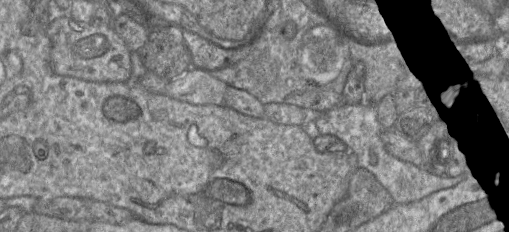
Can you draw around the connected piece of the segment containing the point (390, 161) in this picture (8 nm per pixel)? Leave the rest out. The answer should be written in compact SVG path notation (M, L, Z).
M365 99L355 105L341 105L323 113L316 121L322 135L333 135L343 141L355 158L355 166L371 172L391 194L395 204L406 204L459 184L464 176L437 176L412 163L402 161L389 154L381 140L383 127L378 121L376 106L371 106Z

